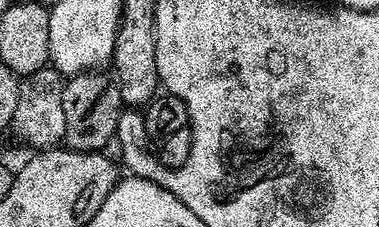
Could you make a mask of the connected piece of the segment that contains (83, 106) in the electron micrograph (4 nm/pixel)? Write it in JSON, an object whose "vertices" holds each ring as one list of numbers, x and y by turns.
{"vertices":[[83,72,70,76,63,85,61,107,65,114,64,146,70,151,77,152,102,152,109,141,115,139,117,121,123,112,123,102,120,97,119,86,112,76,103,75,104,72]]}

